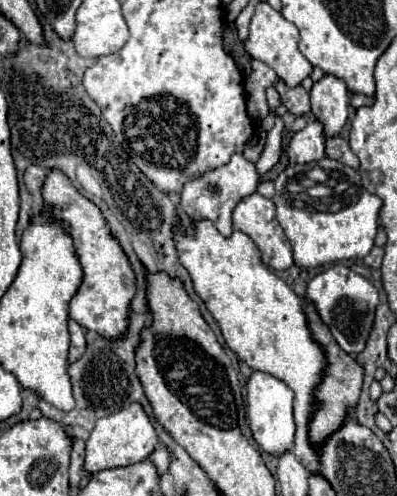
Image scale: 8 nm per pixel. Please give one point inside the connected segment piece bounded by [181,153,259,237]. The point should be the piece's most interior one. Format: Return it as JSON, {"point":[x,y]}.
{"point":[213,195]}

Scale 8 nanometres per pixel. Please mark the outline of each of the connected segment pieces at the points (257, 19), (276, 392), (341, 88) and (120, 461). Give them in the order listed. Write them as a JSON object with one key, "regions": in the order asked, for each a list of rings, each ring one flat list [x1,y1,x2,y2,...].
{"regions":[[[259,3,255,7,255,13,249,25,249,39,245,41,245,49,253,59,259,59,267,63,269,67,273,67,279,79,283,79,289,87,297,87,313,69,311,63,297,49,297,43,299,43,299,31,293,23,289,23,281,13,271,9,269,3]],[[253,371,247,379,247,421,253,431,255,441,271,455,281,455,293,449,295,419,293,419,293,391,281,379,265,373]],[[323,75,311,89,311,111,323,123,325,135,337,135,347,123,347,85,335,75]],[[131,403,129,407,97,421,95,429,91,431,91,437,87,439,85,469,87,469,87,473,95,473,101,469,127,467,133,463,141,463,155,451,157,443,159,443,159,437,155,433,155,427,151,425,147,413,143,411,143,407,139,403]]]}

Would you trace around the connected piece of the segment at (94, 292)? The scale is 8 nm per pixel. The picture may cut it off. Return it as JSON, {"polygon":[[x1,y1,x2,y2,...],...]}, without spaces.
{"polygon":[[51,169,47,173,43,185,43,203,53,207,55,215,65,223,85,271,83,283,69,303,69,317,75,319,83,329,95,331,109,341,123,339,129,329,131,299,135,297,135,273,121,243,111,233,107,219,103,217,101,209,83,197,59,169]]}

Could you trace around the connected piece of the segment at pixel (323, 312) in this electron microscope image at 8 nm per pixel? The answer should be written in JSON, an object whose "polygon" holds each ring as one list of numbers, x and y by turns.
{"polygon":[[333,265,319,275,315,275,307,285,307,297,317,307,321,319,329,325,333,337,345,353,361,353,367,341,367,335,373,325,375,307,379,303,377,289,361,275,353,273,345,265]]}

